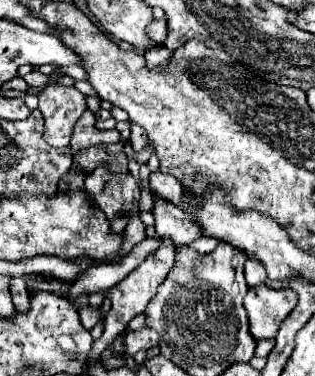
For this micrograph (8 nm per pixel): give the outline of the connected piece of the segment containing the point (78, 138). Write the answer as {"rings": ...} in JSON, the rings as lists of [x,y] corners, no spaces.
{"rings":[[[87,110],[79,122],[75,124],[75,132],[71,138],[71,150],[73,152],[81,152],[85,148],[91,148],[95,144],[107,142],[107,144],[115,144],[119,140],[119,132],[115,130],[97,130],[95,128],[95,114],[91,110]]]}

